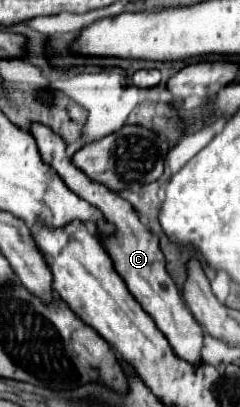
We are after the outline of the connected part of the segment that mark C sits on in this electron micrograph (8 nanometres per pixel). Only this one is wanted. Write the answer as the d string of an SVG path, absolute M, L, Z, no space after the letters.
M40 123L36 127L32 127L30 133L34 135L34 139L38 143L38 149L40 149L40 155L44 159L44 163L54 167L56 173L64 179L64 183L76 195L80 195L84 201L98 207L102 211L102 215L108 217L108 221L116 225L116 233L112 237L104 239L104 247L106 247L108 255L112 257L118 275L128 285L128 291L138 299L142 309L154 319L156 327L166 335L166 339L170 341L174 351L190 363L200 363L200 349L202 349L202 341L204 341L204 331L196 323L196 319L192 317L188 307L184 305L184 301L182 301L182 297L176 289L174 279L166 271L166 261L164 261L164 255L158 247L158 237L154 237L140 223L136 211L132 209L132 205L128 201L120 199L116 193L112 193L104 185L98 185L94 181L90 181L82 171L78 171L72 165L72 161L66 153L66 143L60 139L60 135L56 135L54 131L48 131L48 127L40 127Z

